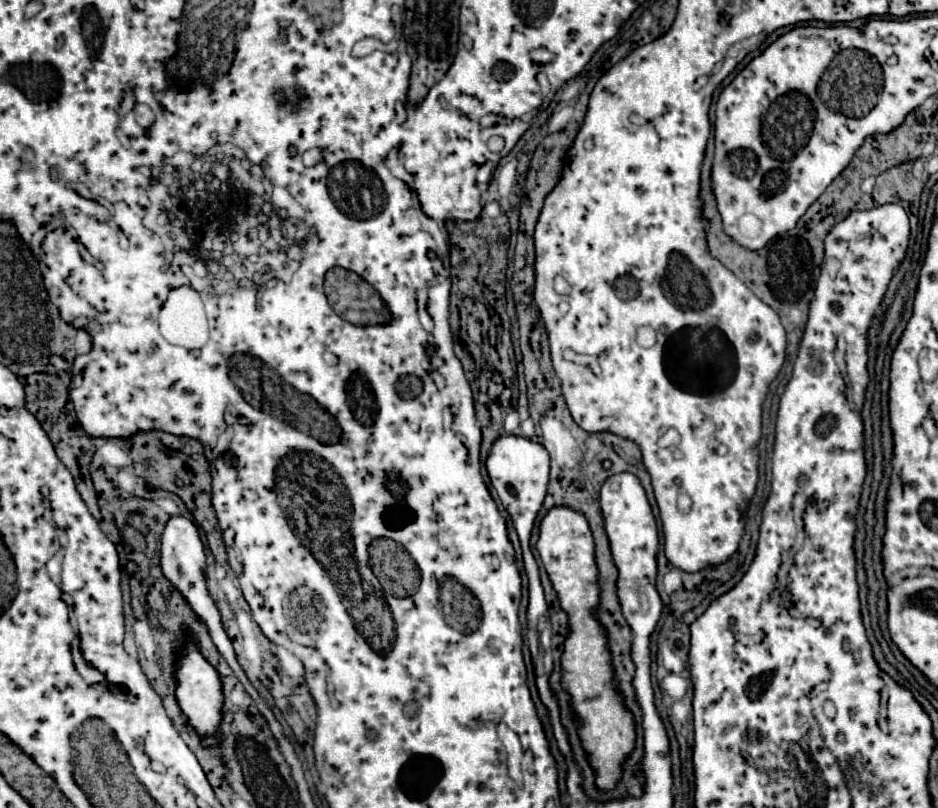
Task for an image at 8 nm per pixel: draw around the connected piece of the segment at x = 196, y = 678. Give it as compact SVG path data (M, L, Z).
M188 641L184 647L184 657L176 661L176 679L178 679L178 689L176 689L176 699L180 703L182 713L188 717L188 723L202 735L204 745L214 745L214 733L220 725L222 719L222 685L220 677L214 671L214 667L200 655L200 649L194 645L194 641Z

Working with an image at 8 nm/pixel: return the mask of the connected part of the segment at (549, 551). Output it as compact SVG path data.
M552 507L540 523L538 537L540 559L552 579L552 585L560 597L562 609L570 617L570 635L562 655L562 677L564 689L572 695L574 711L582 719L580 737L584 749L590 755L592 767L598 771L596 785L612 789L620 777L622 761L634 749L634 719L624 709L618 691L614 689L614 673L610 665L610 653L606 649L606 635L592 611L598 605L598 583L596 583L596 561L594 561L594 539L584 515L568 507Z

